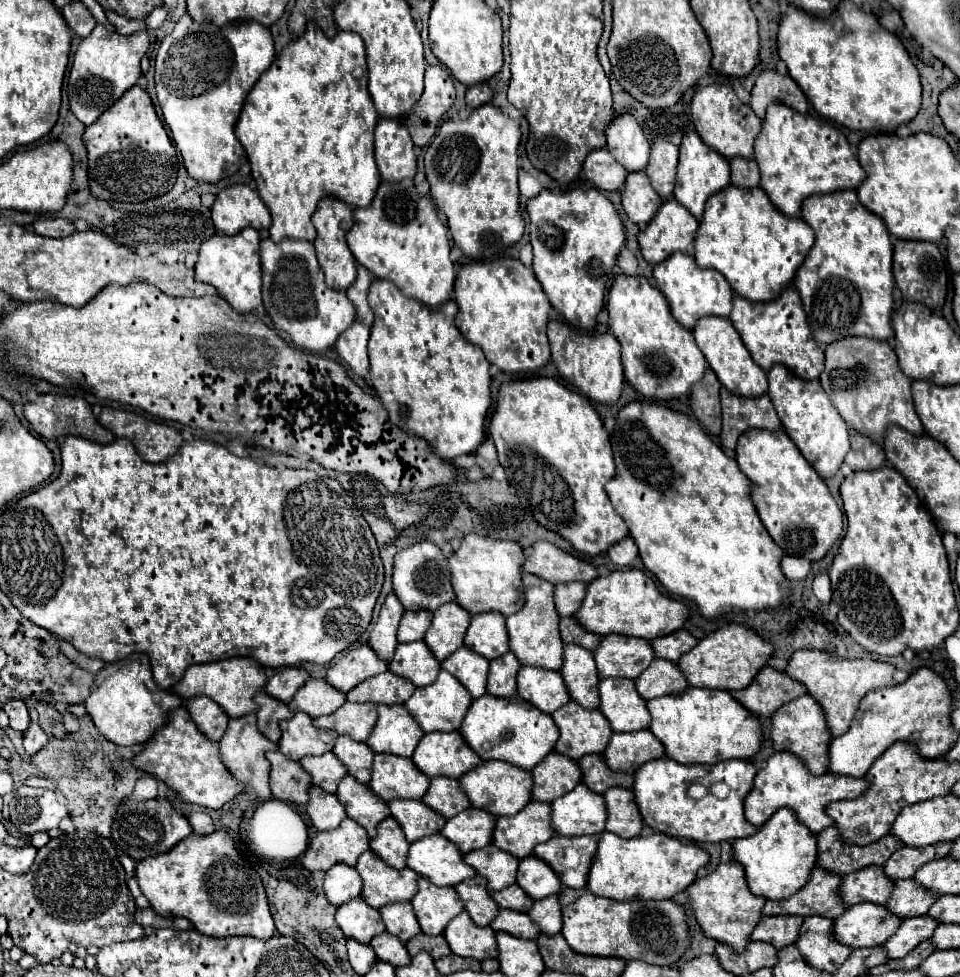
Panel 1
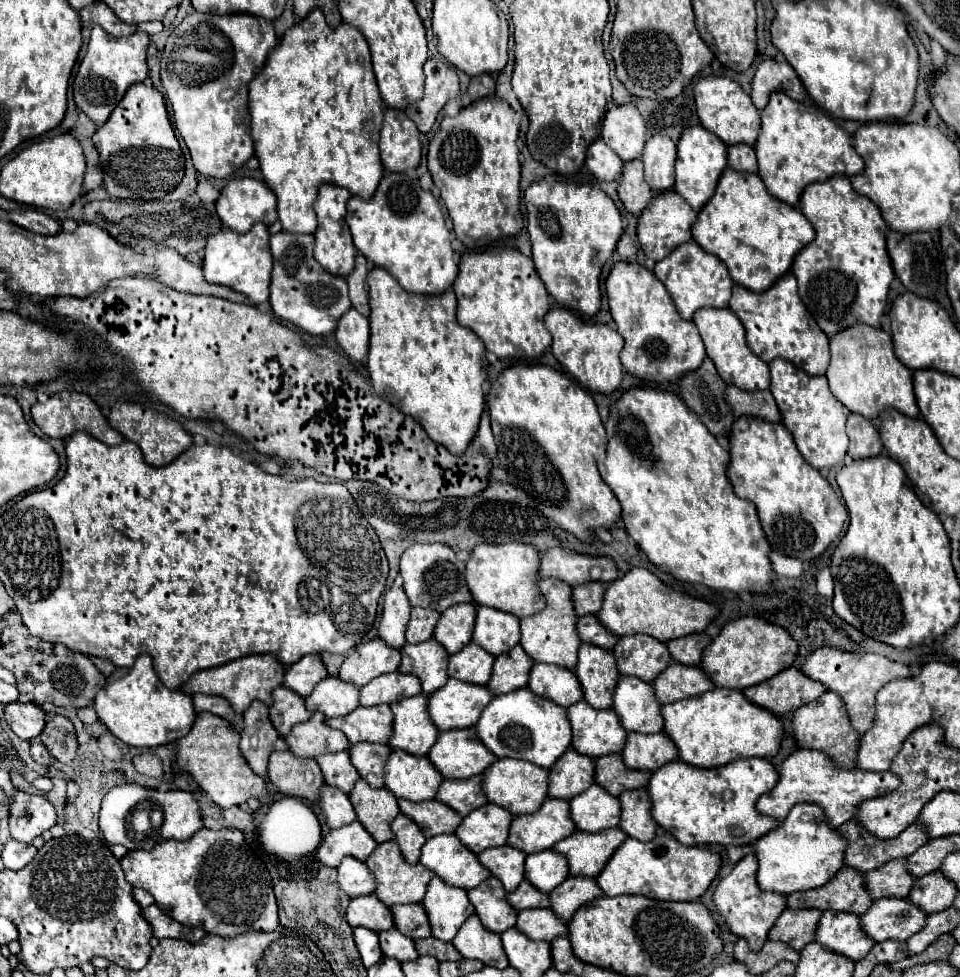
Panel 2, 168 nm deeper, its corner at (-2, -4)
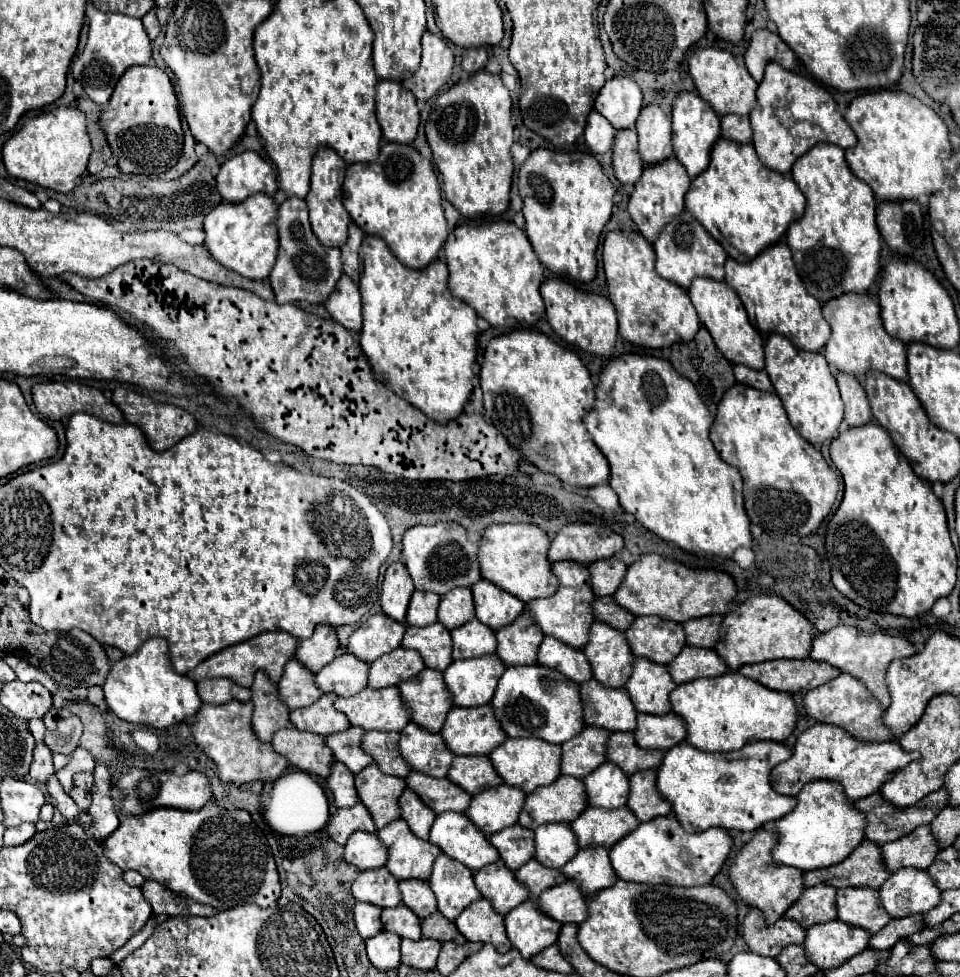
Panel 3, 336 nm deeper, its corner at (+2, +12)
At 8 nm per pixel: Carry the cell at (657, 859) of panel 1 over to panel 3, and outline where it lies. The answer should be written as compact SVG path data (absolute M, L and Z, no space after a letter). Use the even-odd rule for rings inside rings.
M658 816L640 824L622 842L610 848L612 866L622 880L642 884L670 884L670 886L702 886L710 884L724 866L734 846L728 830L708 828L704 832L688 834L680 828L676 816Z

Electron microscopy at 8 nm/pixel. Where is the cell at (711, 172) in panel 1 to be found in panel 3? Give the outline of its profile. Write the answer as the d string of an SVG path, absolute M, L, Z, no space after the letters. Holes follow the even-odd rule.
M680 92L672 104L672 144L674 156L684 164L690 178L698 176L708 168L710 150L720 136L720 118L712 110L712 106L702 100L696 92Z

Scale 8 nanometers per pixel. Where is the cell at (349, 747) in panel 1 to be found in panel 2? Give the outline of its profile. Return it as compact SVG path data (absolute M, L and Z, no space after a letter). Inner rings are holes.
M358 742L348 748L352 766L360 772L370 788L384 786L384 764L388 760L390 748L386 744L372 744L372 742Z

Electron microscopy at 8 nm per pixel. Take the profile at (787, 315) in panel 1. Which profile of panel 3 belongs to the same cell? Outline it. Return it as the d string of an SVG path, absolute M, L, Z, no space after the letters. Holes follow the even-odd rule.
M776 242L762 250L750 262L738 262L734 258L726 260L726 282L738 292L750 322L762 334L782 334L798 348L808 352L820 352L830 338L830 326L822 318L820 302L806 292L802 284L790 248L786 242Z

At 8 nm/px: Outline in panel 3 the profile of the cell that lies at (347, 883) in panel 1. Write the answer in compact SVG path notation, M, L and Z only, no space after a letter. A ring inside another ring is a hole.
M354 832L346 844L344 858L358 866L358 870L372 870L386 864L388 848L380 842L376 832Z

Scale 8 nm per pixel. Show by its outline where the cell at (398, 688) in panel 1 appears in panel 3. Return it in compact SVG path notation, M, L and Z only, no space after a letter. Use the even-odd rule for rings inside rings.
M396 648L390 654L384 654L382 658L374 660L370 664L370 688L386 688L386 686L398 686L404 680L410 680L418 672L422 672L424 660L416 650Z

